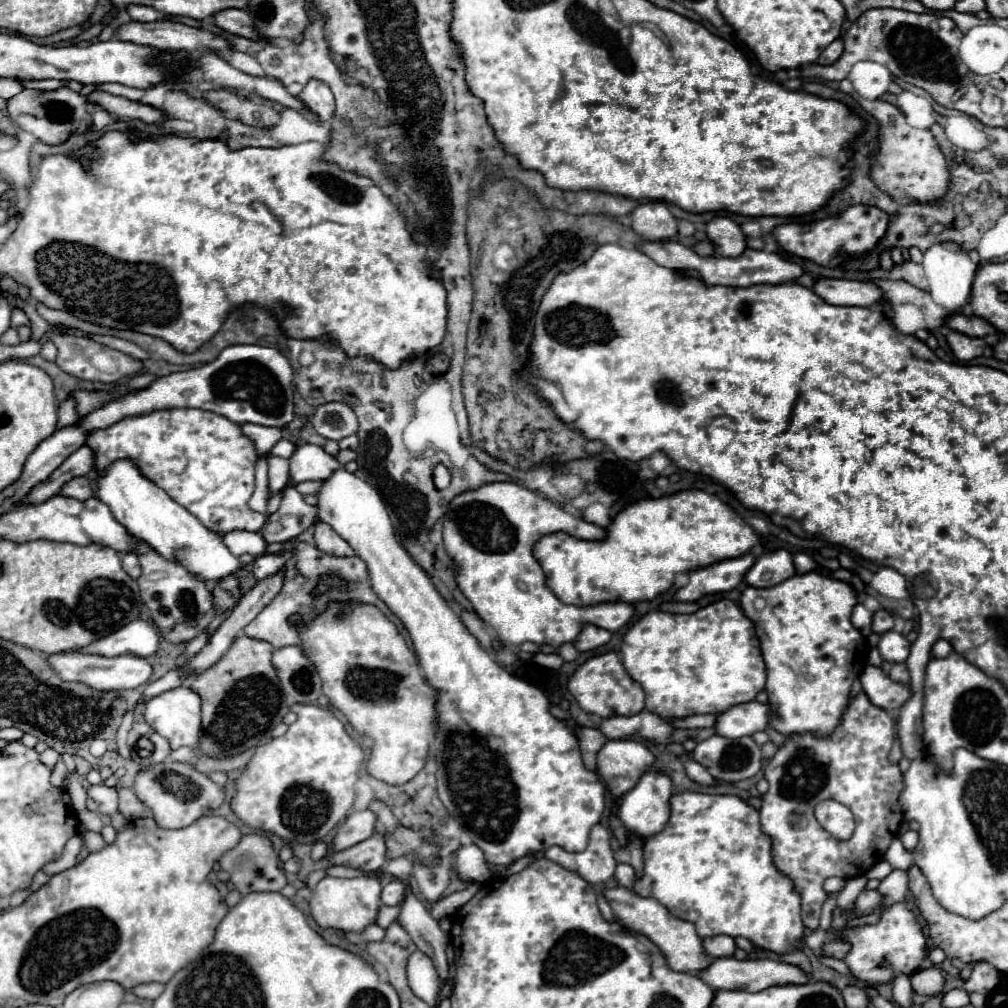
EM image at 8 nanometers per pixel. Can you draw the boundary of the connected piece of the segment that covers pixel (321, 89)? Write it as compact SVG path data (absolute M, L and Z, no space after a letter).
M311 79L299 93L299 99L305 101L305 105L309 105L309 109L313 109L313 113L317 113L317 117L321 117L321 121L329 121L335 113L333 93L331 93L329 85L325 85L323 81Z

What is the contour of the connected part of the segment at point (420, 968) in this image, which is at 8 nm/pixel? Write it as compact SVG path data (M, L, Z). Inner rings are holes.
M415 951L409 957L407 963L407 979L409 979L409 987L413 989L413 993L423 999L429 1005L437 1005L437 997L439 997L439 989L441 989L441 981L437 975L437 969L433 965L433 961L421 953Z

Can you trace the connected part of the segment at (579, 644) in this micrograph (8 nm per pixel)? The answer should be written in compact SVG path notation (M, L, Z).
M587 625L587 627L579 633L579 637L577 637L577 641L575 641L575 647L577 647L579 651L591 651L591 649L597 649L597 647L609 643L609 639L611 639L611 633L609 633L609 631L597 629L595 625Z

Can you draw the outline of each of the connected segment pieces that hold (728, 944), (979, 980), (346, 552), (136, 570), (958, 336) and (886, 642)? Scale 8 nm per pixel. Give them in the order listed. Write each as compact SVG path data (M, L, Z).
M727 935L707 937L707 939L703 939L703 949L711 959L731 957L735 951L735 941L733 941L733 937L727 937Z
M979 963L977 967L973 967L973 975L969 981L965 981L965 989L969 993L973 991L979 991L983 995L991 995L995 989L999 989L1001 985L1001 979L999 979L999 973L995 971L993 965L989 963Z
M321 521L315 527L315 543L317 543L317 549L321 549L327 555L335 555L335 557L353 557L355 555L351 545L343 537L339 537L331 525L321 523Z
M127 553L127 555L123 557L123 569L125 569L125 573L127 573L129 577L137 579L137 577L141 575L141 567L137 565L137 555Z
M951 331L947 335L947 343L951 345L951 349L959 361L971 361L971 359L983 355L983 349L985 349L985 339L973 339L959 331Z
M887 631L881 635L879 643L877 643L877 649L881 653L881 657L885 661L891 661L891 663L903 663L907 657L909 657L909 641L897 633L897 631Z

